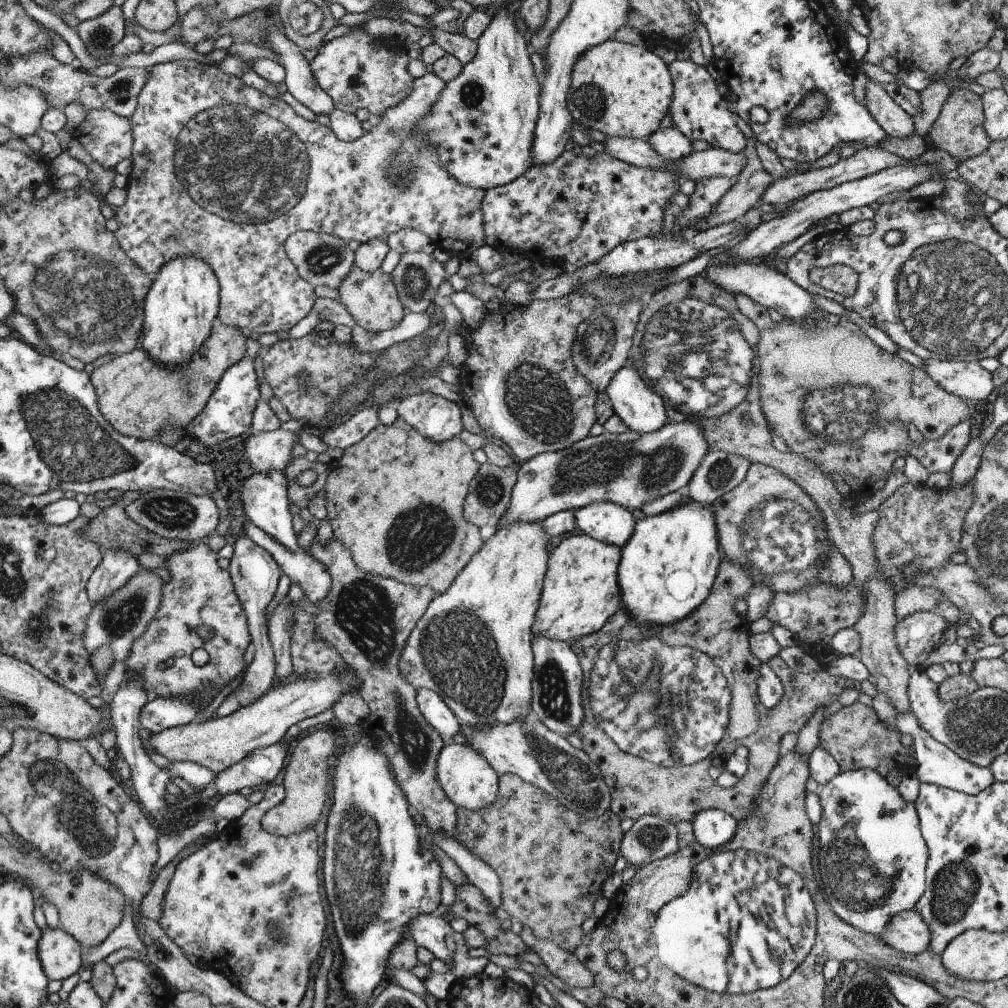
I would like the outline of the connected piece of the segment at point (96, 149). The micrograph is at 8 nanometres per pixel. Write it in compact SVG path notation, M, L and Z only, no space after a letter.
M110 109L90 110L73 135L77 147L82 144L92 159L106 169L115 169L121 161L130 159L134 151L132 120Z

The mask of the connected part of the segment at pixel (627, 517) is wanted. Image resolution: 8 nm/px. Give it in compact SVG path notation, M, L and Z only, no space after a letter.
M597 501L574 511L576 527L595 540L620 548L626 545L636 522L632 512L617 503Z

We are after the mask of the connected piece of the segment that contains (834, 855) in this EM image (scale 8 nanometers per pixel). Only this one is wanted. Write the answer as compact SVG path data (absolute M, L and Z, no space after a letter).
M851 769L850 771L842 771L838 775L835 775L827 784L823 785L820 790L818 799L821 803L821 820L818 824L818 842L820 842L820 853L818 854L818 868L822 875L822 886L824 887L824 898L829 903L834 914L836 914L841 920L844 920L847 924L858 928L860 931L869 933L875 936L882 935L888 927L890 920L894 916L905 912L912 911L918 900L923 896L925 892L925 867L928 861L928 848L922 837L919 819L914 804L904 802L900 797L899 791L894 786L890 786L883 778L871 769Z

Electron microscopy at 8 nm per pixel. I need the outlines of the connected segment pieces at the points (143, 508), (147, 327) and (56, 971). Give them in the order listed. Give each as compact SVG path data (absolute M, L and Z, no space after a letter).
M157 489L141 493L138 500L124 506L125 514L136 524L166 539L177 539L188 543L200 542L218 526L220 510L208 493L196 495L182 490Z
M185 255L184 257L173 257L168 263L165 263L163 267L160 268L159 273L153 277L154 283L151 285L150 291L147 293L146 297L146 318L143 320L143 338L141 340L141 348L148 351L155 361L158 361L165 367L181 367L184 363L191 360L191 357L196 351L199 351L203 344L211 337L212 322L216 318L218 313L218 302L222 298L222 290L218 286L218 276L215 270L200 257L195 257L194 255Z
M48 928L39 947L44 973L52 981L63 982L82 970L81 955L84 948L62 928Z

